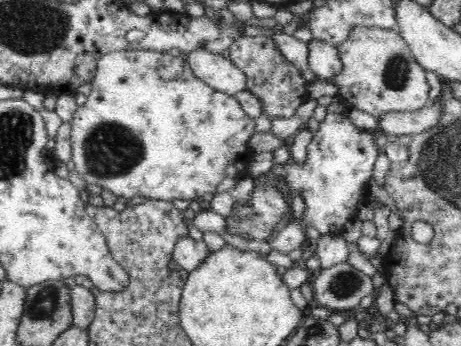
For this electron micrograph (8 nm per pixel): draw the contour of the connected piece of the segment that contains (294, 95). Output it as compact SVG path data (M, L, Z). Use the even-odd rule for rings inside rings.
M264 36L236 37L229 46L229 59L244 71L247 89L258 95L263 110L269 119L275 116L292 116L308 96L307 81L290 61L286 60L273 46L273 42Z

